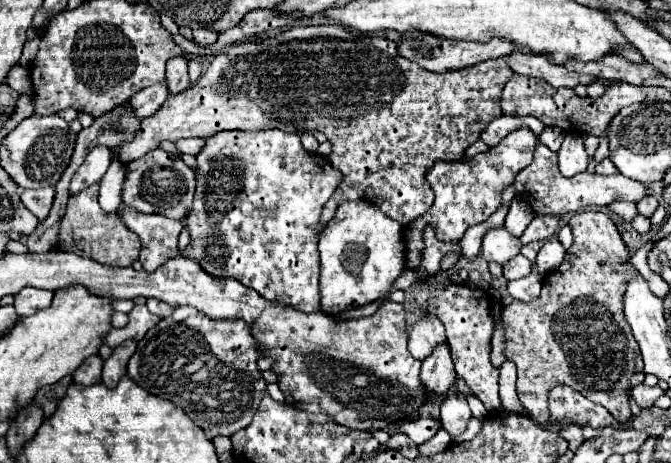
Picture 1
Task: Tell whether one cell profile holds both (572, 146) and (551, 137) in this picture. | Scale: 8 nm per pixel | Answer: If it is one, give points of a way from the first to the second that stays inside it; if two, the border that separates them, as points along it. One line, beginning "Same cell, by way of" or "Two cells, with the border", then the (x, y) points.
Two cells, with the border (557, 153), (558, 150), (560, 150), (561, 148), (564, 138), (566, 137), (566, 133)

